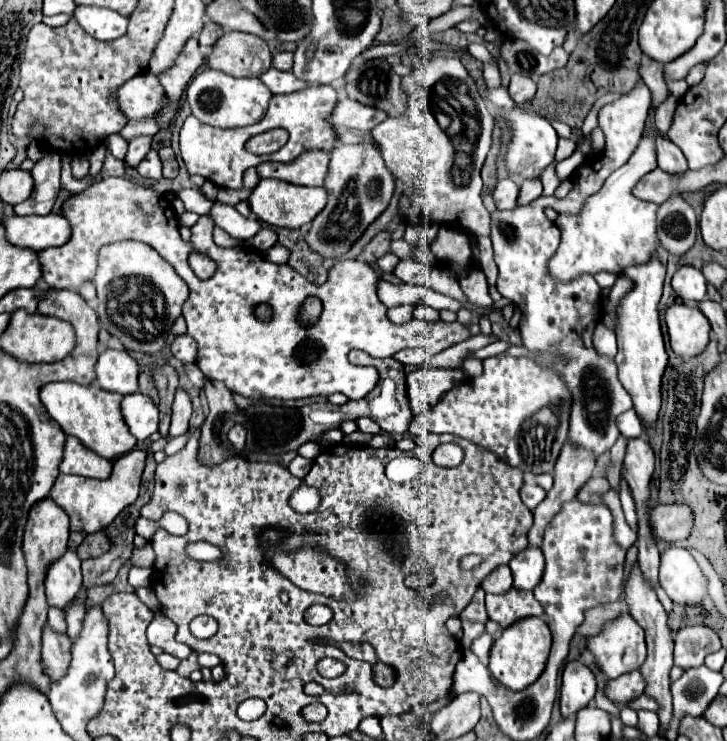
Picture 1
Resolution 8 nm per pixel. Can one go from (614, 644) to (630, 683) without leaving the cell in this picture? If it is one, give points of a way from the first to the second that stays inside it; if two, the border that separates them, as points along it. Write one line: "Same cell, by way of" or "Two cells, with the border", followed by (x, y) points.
Two cells, with the border (606, 678), (614, 679), (618, 678), (618, 676), (621, 676), (622, 674), (627, 674), (633, 672), (634, 670), (639, 670)

